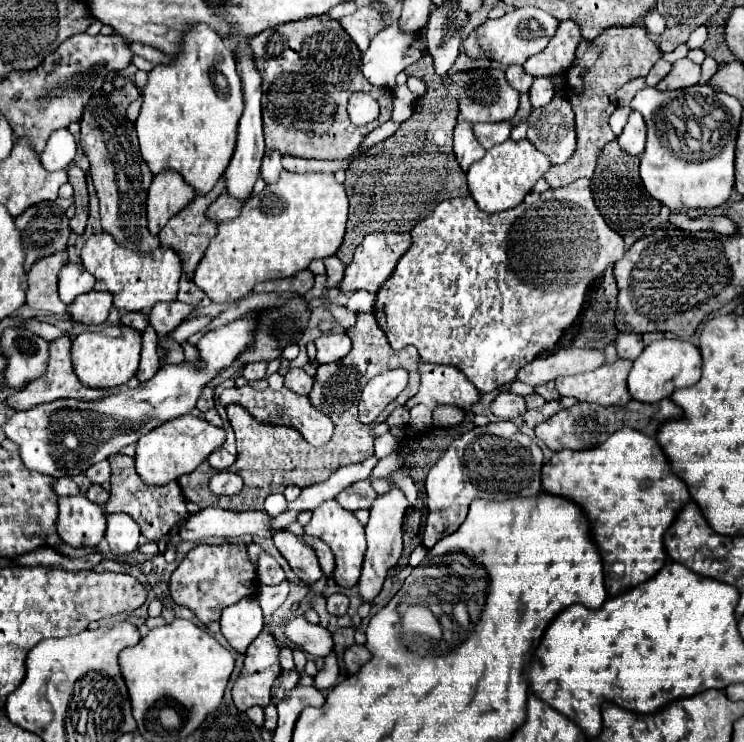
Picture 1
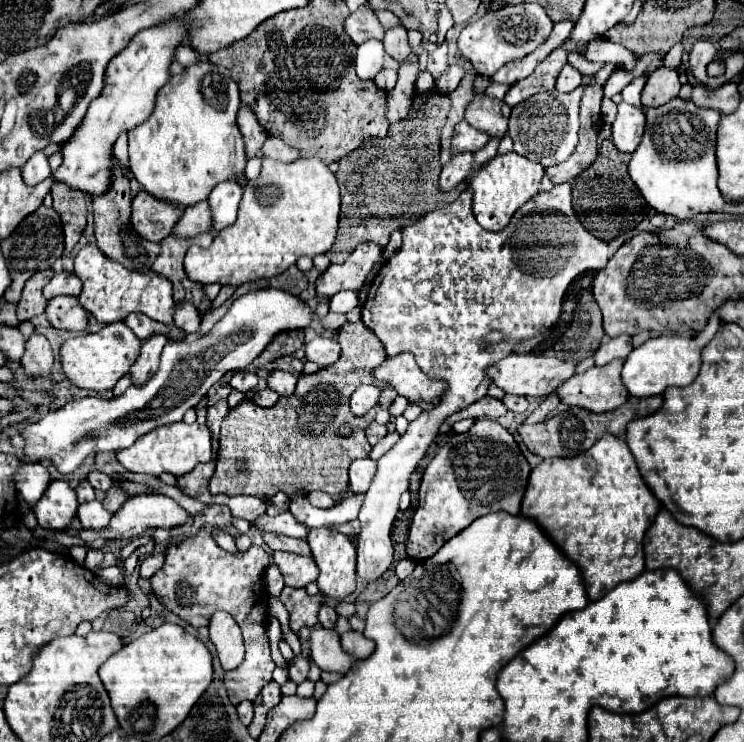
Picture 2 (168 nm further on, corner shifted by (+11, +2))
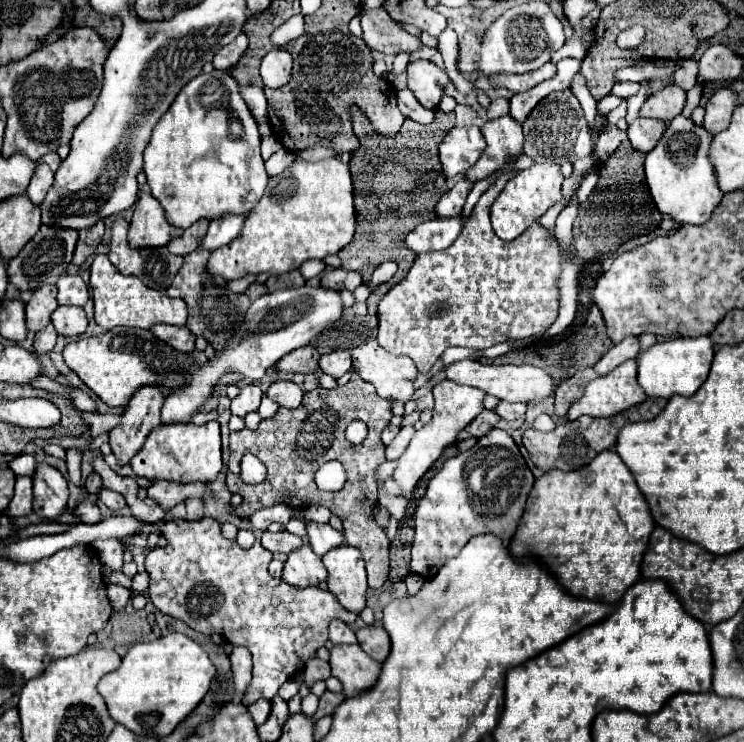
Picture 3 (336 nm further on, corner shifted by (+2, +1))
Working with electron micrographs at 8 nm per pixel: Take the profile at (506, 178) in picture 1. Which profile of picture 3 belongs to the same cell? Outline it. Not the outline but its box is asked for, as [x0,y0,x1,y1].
[490,163,562,241]

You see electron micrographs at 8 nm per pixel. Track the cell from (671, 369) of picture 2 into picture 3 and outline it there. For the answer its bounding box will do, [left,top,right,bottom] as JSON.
[638,337,714,397]

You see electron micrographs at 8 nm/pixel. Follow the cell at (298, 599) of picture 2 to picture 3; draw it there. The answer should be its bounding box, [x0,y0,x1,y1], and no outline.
[146,519,358,707]

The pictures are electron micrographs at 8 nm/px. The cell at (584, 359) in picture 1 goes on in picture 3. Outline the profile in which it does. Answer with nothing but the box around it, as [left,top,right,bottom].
[446,359,558,403]

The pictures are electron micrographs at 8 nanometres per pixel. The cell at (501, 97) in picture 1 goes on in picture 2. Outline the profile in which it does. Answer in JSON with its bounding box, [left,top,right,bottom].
[465,94,511,138]

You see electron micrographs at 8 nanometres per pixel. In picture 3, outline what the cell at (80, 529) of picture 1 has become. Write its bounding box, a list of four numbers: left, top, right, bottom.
[34,463,68,521]

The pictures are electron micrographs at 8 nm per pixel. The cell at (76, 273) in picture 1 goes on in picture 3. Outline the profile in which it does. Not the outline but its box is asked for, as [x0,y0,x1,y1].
[56,275,90,305]

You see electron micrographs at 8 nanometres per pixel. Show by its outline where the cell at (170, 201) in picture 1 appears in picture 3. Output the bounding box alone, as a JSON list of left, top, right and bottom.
[128,195,182,247]

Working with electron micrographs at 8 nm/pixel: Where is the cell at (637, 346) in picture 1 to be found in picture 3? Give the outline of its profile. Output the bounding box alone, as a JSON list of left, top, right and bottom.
[594,337,640,375]

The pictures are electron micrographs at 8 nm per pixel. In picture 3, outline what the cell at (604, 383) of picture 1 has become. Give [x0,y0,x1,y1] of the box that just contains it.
[568,361,646,421]

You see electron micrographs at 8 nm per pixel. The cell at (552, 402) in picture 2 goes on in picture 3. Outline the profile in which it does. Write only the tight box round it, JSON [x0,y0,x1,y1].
[554,367,598,417]

